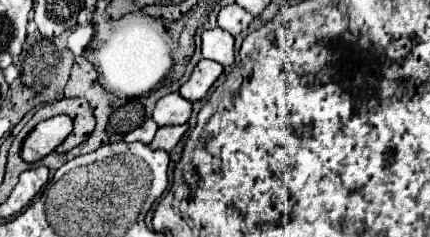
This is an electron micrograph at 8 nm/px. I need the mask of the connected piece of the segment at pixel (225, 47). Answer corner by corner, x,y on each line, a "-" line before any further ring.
211,28
201,32
201,56
221,66
233,64
235,50
233,50
233,36
221,28

